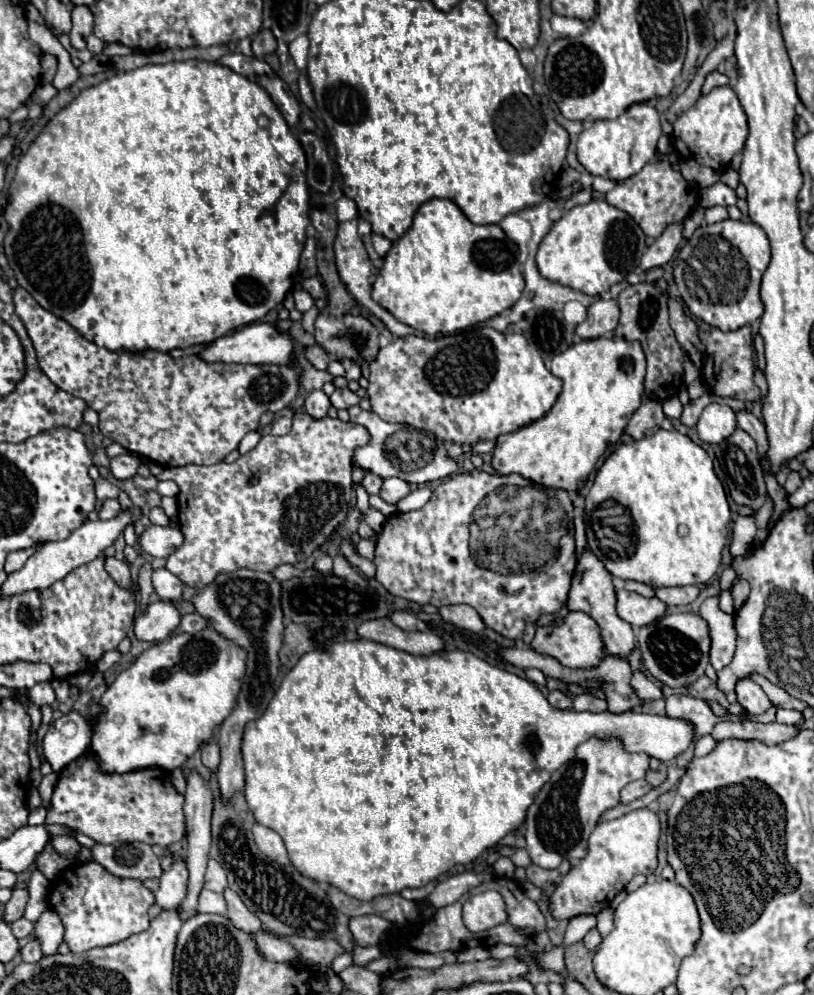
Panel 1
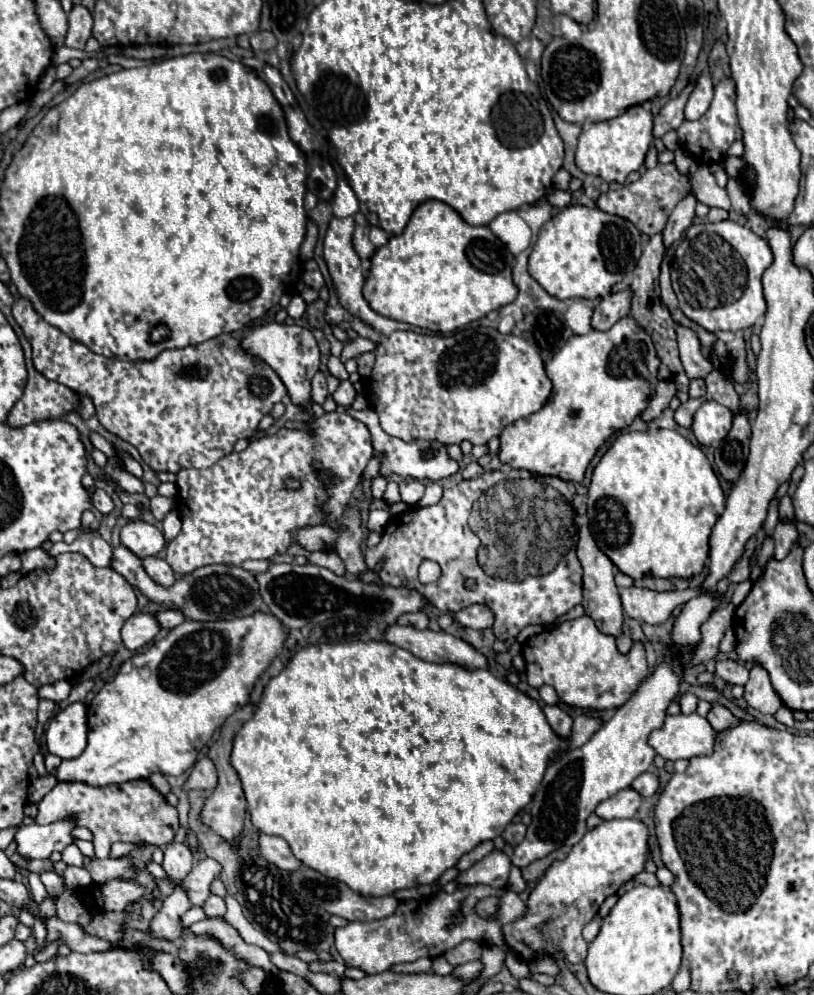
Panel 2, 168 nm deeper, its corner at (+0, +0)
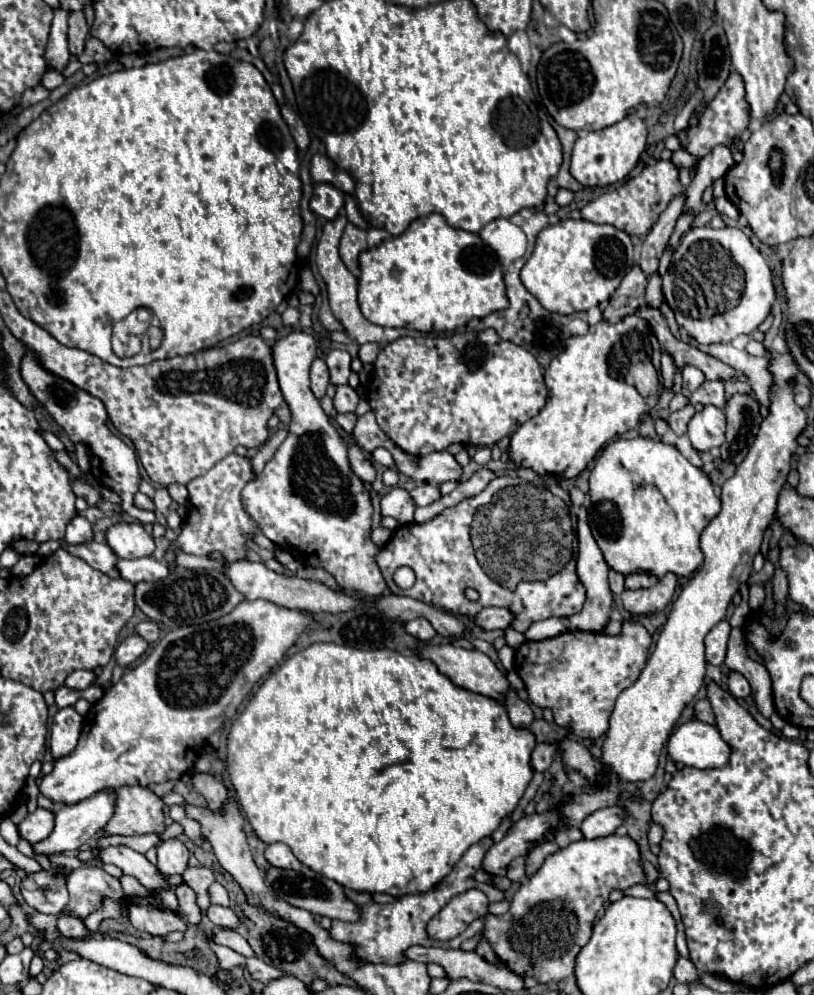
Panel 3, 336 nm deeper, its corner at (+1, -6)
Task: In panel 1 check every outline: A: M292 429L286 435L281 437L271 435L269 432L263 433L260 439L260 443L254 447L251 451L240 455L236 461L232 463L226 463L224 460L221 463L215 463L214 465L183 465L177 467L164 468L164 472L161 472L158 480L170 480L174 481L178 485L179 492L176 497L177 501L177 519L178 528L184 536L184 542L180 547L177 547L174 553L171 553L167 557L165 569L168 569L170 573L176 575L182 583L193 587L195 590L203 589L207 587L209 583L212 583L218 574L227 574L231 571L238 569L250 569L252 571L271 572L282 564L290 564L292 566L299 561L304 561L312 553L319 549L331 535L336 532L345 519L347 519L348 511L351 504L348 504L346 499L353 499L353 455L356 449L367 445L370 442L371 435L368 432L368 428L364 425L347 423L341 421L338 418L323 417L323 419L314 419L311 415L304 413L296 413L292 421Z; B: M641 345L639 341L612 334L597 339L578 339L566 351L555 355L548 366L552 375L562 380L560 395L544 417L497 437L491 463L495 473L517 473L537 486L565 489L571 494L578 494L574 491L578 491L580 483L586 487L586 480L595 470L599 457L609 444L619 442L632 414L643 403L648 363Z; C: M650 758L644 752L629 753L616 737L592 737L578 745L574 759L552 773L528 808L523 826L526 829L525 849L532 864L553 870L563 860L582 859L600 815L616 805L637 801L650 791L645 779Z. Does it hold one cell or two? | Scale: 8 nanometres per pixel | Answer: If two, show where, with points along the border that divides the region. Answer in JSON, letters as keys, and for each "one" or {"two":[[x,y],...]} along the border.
{"A":"one","B":"one","C":{"two":[[644,778],[632,780],[619,793],[620,803]]}}

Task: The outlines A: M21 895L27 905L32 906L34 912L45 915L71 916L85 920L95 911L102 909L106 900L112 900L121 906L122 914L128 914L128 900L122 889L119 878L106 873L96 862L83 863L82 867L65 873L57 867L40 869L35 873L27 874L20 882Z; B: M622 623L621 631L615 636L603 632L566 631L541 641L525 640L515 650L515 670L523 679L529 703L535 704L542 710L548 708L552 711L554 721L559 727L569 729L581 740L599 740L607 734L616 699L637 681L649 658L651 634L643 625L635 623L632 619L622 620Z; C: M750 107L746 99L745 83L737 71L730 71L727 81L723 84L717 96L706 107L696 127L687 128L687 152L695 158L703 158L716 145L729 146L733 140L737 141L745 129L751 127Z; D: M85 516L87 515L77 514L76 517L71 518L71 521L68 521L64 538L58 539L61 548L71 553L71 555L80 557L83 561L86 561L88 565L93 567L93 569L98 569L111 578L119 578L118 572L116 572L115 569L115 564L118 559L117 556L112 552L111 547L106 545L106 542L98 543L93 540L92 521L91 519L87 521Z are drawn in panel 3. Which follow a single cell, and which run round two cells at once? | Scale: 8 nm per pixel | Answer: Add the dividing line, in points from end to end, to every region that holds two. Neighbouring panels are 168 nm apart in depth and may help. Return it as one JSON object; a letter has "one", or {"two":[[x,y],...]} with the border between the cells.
{"A":{"two":[[68,874],[65,879],[68,900],[60,910],[60,915]]},"B":"one","C":"one","D":{"two":[[64,537],[68,544],[80,543],[87,539],[92,540]]}}

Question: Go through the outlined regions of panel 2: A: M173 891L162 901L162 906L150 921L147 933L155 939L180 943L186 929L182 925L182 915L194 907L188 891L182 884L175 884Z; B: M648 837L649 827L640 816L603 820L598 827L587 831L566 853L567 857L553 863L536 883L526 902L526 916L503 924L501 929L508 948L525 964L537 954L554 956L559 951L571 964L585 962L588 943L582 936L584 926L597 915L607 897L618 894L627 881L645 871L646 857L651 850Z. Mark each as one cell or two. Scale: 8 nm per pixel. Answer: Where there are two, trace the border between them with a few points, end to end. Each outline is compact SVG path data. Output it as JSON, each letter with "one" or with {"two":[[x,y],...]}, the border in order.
{"A":"one","B":"one"}

